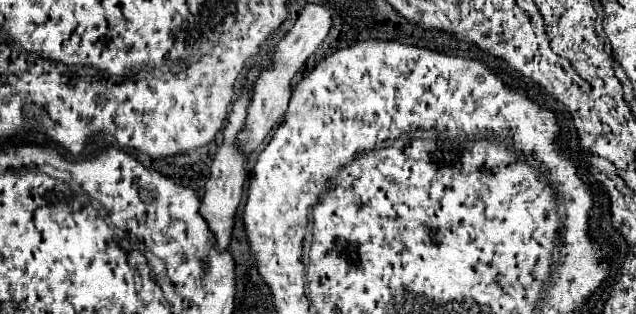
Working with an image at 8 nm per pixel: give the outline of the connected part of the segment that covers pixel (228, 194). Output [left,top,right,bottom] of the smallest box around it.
[199,88,253,250]

